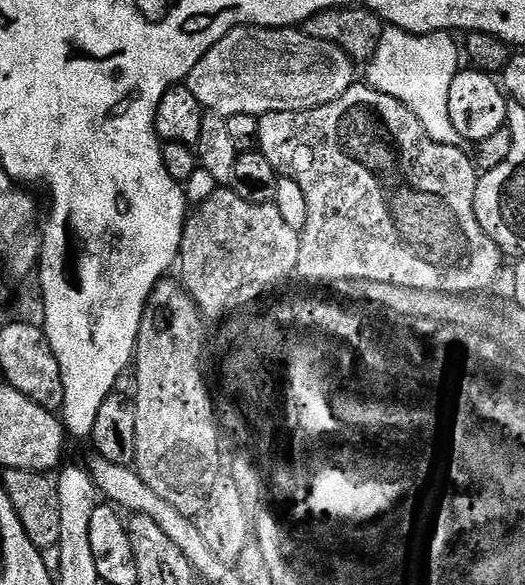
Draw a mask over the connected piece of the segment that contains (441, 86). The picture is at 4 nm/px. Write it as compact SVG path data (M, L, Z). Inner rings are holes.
M387 26L380 37L380 45L373 59L369 60L365 82L385 95L396 97L413 111L414 116L422 123L422 128L439 144L454 140L456 129L452 125L452 117L448 113L445 100L447 90L455 77L453 70L445 66L433 71L430 67L418 67L418 63L426 63L434 51L435 40L428 35L412 35L401 31L398 27ZM403 59L403 63L401 63Z

